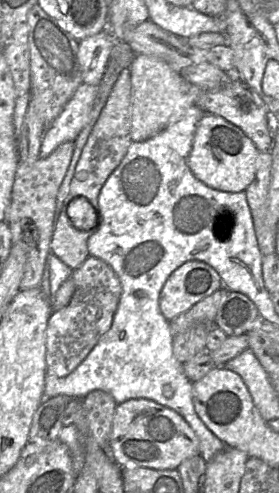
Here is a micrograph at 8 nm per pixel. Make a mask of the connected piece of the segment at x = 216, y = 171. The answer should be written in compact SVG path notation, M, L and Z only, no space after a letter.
M206 113L197 125L188 165L197 179L225 192L243 192L255 178L260 151L236 125L223 117Z

